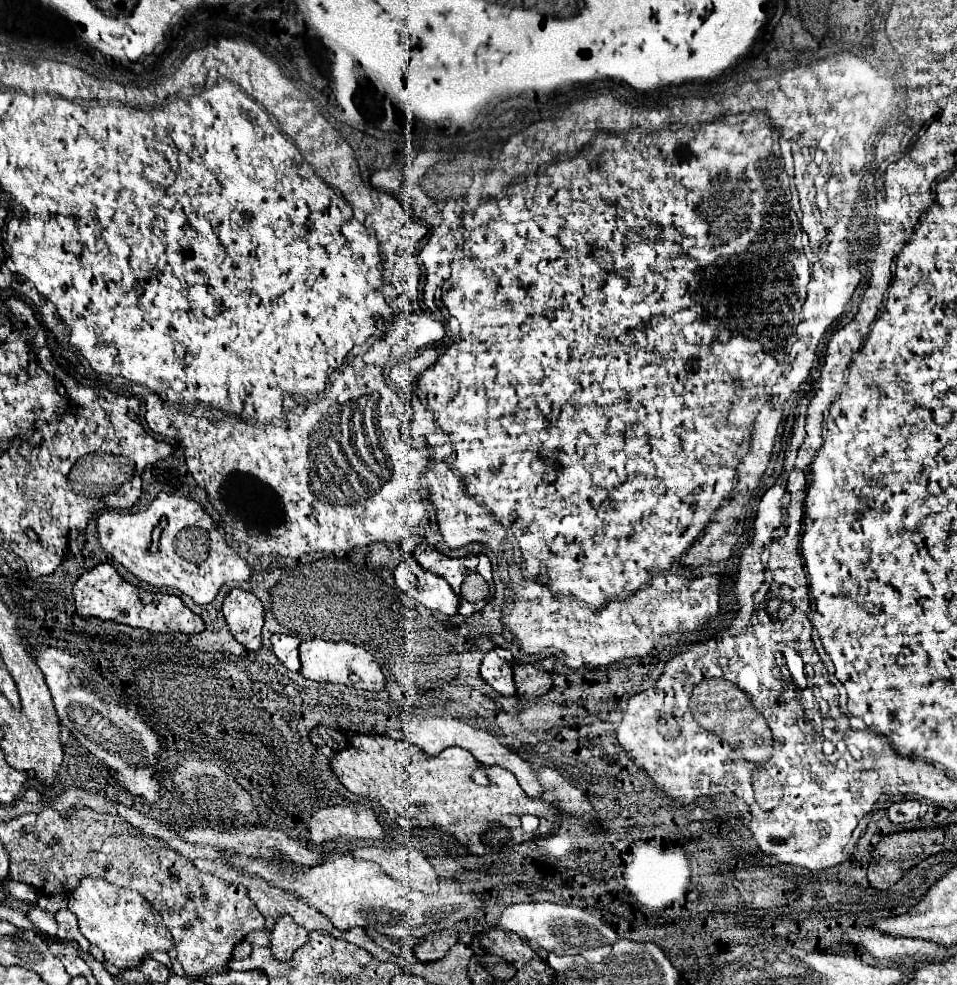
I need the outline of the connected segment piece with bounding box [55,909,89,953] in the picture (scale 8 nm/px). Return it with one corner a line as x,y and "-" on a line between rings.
59,909
55,913
55,921
59,925
59,931
57,931
59,939
75,939
79,943
79,947
85,953
89,953
89,943
87,943
87,939
83,939
83,933
77,927
77,919
69,909

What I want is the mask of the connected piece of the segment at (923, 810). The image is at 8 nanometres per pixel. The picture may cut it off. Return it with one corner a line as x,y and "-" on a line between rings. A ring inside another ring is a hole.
901,801
889,807
889,819
893,823
907,823
907,821
925,821
931,805
925,801

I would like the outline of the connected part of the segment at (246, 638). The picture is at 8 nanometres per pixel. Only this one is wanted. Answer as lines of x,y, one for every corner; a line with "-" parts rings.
233,587
229,595
225,597
223,615
227,619
227,625
233,633
233,637
249,651
261,649
261,629
265,623
265,609
261,601
243,589

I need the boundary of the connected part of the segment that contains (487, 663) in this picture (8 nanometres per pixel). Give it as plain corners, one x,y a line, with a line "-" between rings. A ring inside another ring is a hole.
495,647
491,649
483,663
481,663
481,677
485,683
489,683
497,693
501,695
515,695
515,681
513,681
513,667
515,667
515,657
511,655
509,649

